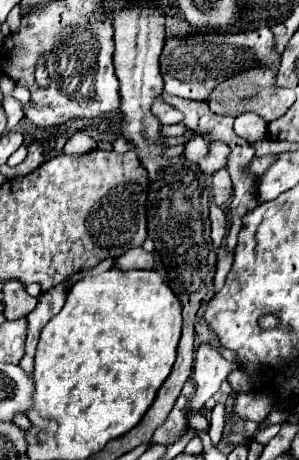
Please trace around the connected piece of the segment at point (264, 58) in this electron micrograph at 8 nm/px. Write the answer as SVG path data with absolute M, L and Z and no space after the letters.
M259 28L245 34L199 32L185 38L171 38L165 42L161 54L161 76L165 80L163 90L179 98L207 100L213 86L221 84L225 78L257 66L271 66L271 70L277 70L279 64L281 54L275 48L275 38L269 28Z

